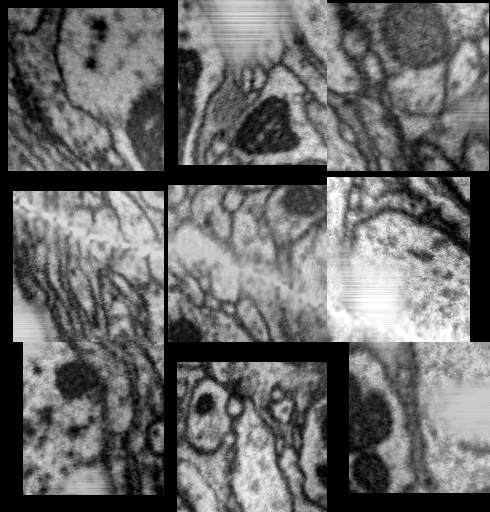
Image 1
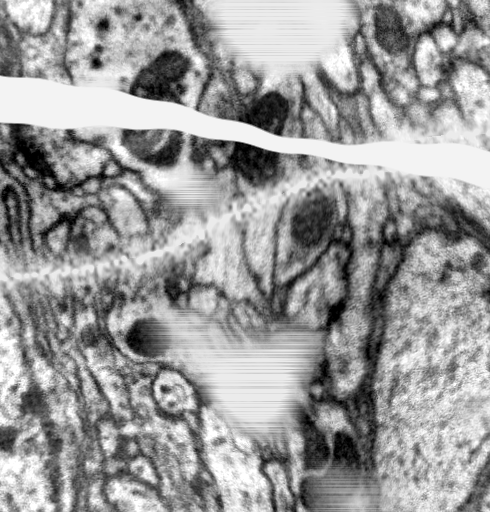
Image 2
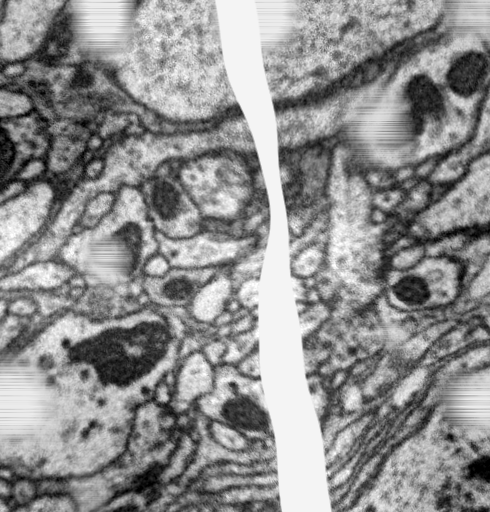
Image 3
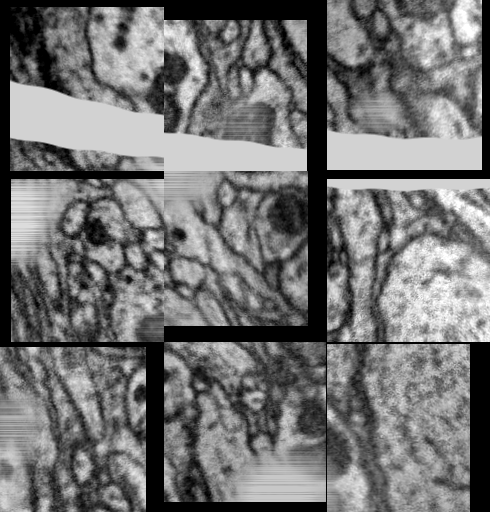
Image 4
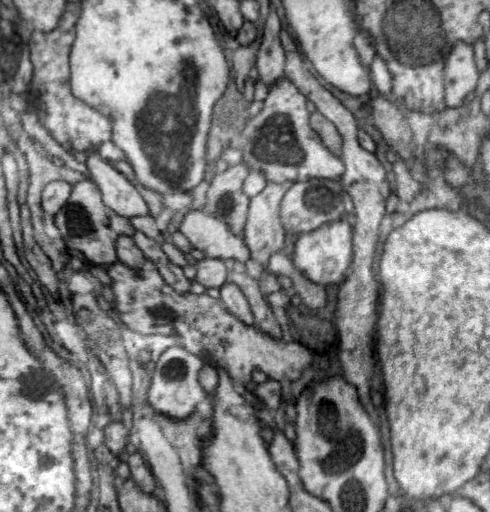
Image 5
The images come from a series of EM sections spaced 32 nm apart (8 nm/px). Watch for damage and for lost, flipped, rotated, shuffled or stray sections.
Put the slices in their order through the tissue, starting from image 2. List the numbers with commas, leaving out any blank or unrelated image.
2, 4, 1, 5, 3

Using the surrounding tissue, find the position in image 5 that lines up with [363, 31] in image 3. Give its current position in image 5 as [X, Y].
[415, 399]

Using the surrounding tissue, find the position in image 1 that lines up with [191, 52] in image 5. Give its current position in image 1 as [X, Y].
[192, 48]

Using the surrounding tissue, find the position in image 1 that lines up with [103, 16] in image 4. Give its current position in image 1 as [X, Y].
[71, 37]

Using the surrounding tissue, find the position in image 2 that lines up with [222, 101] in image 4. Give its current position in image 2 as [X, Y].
[232, 95]

